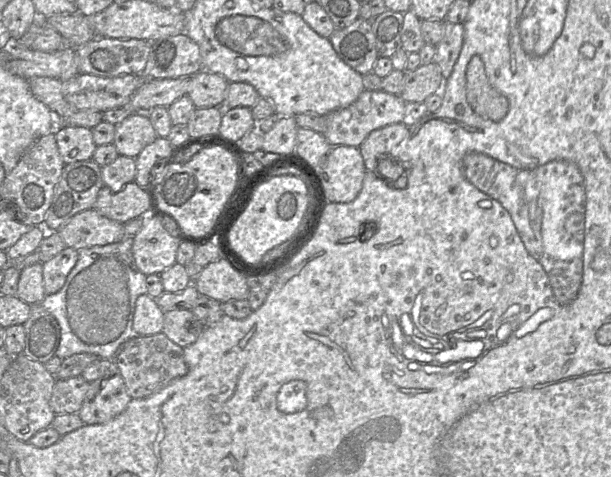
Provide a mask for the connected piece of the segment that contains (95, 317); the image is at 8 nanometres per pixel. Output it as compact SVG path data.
M125 237L117 243L79 250L78 261L64 286L41 302L59 324L60 342L55 355L60 359L90 353L114 360L119 346L134 335L135 303L140 295L147 293L147 276L138 269L132 246L133 237Z

